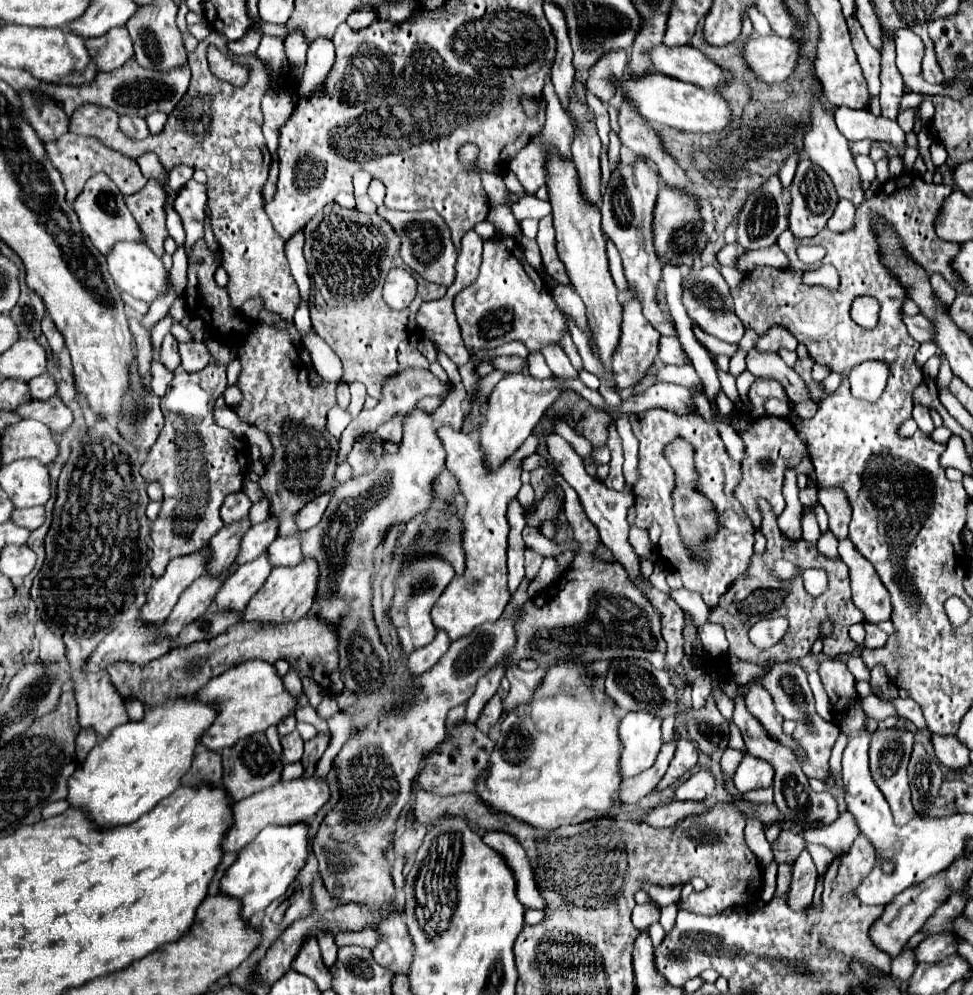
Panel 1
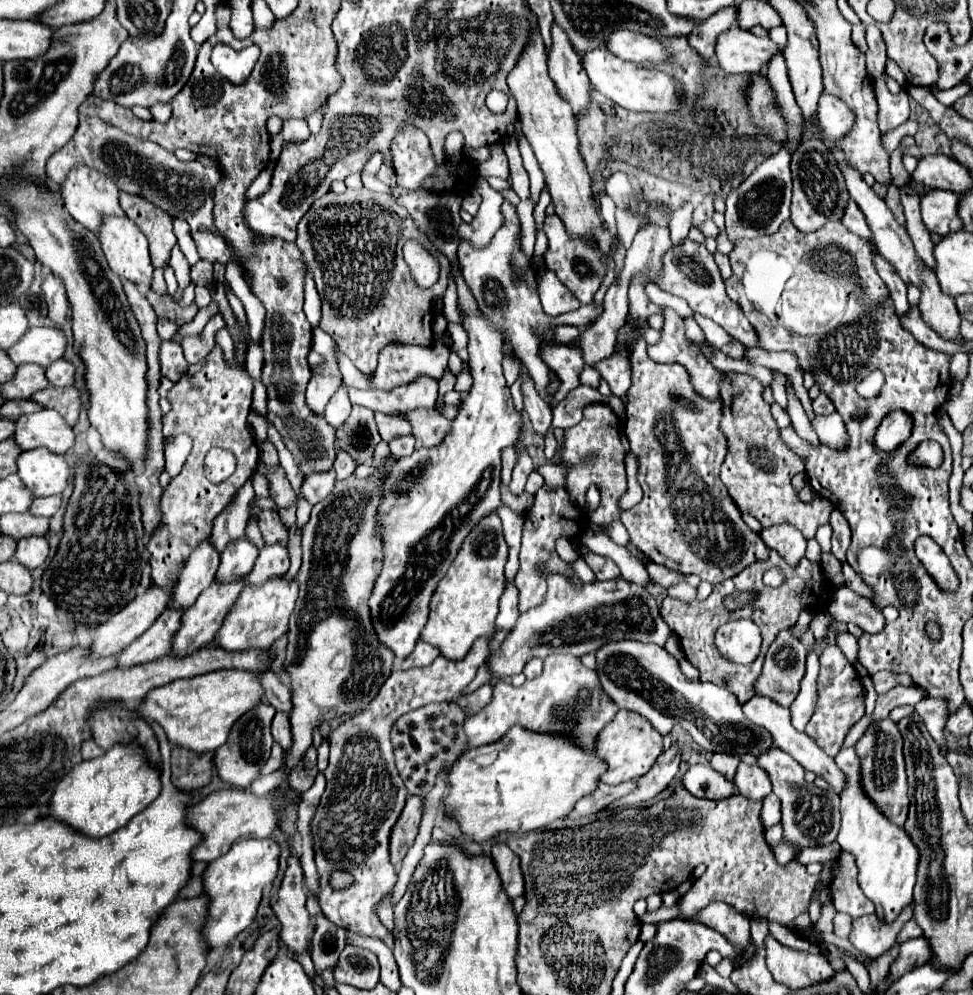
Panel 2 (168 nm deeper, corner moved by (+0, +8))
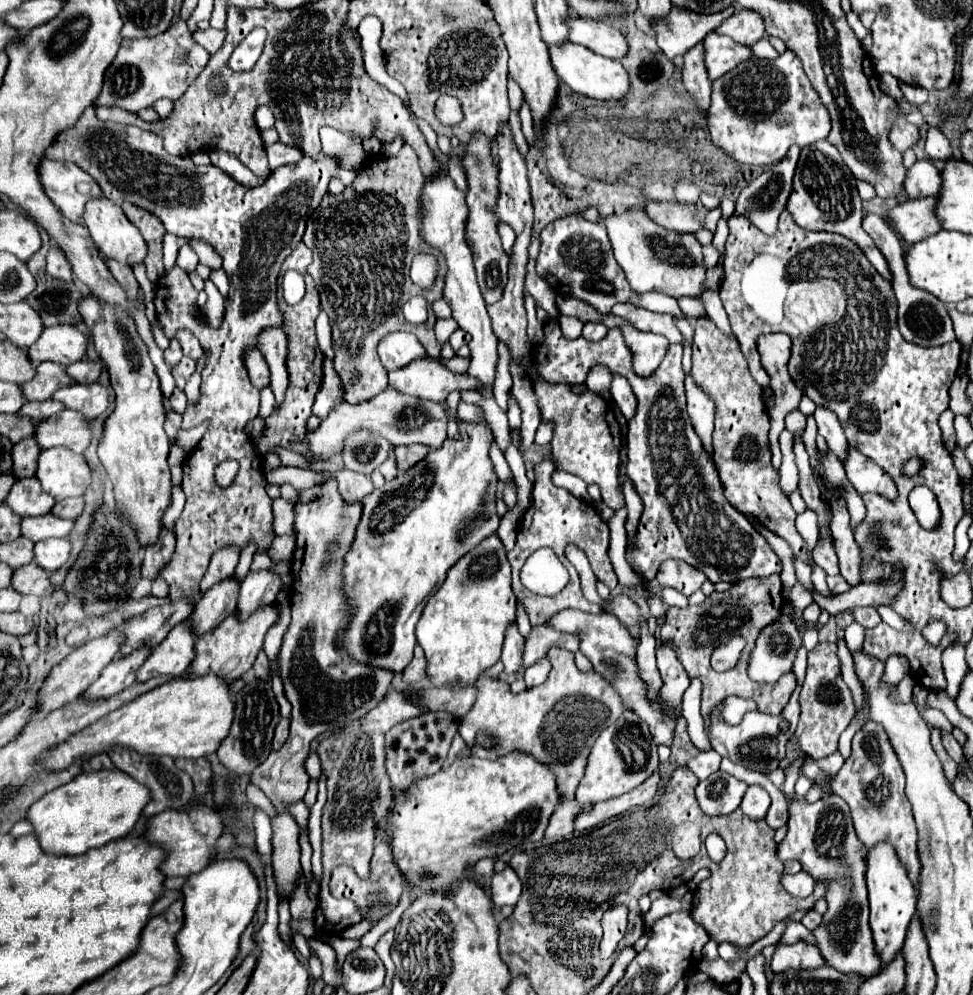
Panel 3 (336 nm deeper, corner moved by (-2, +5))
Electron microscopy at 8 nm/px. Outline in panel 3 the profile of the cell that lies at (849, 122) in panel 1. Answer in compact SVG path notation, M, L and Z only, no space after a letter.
M789 49L773 61L751 57L711 87L709 135L729 159L743 165L773 165L786 156L791 145L813 145L827 139L831 121L815 89L803 73L801 61Z

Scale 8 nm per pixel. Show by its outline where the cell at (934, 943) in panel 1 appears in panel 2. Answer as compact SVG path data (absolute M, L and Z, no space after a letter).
M915 938L901 944L901 952L897 960L891 964L891 976L899 978L905 972L913 970L915 966L921 966L933 958L933 948L929 946L927 938Z

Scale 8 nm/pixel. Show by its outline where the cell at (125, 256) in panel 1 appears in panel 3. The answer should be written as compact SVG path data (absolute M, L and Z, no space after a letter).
M91 199L87 201L85 205L85 211L83 211L83 223L87 225L89 229L89 235L93 239L93 243L97 245L99 253L103 257L111 257L111 259L117 259L125 265L133 265L133 263L139 263L145 259L147 255L147 245L139 233L139 229L125 217L123 209L119 203L111 201L111 199Z

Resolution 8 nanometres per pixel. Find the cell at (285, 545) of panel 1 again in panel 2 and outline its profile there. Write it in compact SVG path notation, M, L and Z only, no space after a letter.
M263 546L253 570L247 574L247 584L261 584L271 576L281 576L289 570L289 552L283 546Z

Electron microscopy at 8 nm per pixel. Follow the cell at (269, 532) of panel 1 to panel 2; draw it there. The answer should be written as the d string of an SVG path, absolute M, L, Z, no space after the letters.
M239 538L237 542L229 542L229 546L221 554L221 564L217 570L217 580L229 582L237 580L253 568L253 562L257 560L257 546L249 538Z

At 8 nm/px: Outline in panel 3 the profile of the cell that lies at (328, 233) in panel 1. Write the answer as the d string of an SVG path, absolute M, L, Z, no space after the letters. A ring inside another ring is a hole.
M404 145L393 159L383 159L371 161L367 171L357 173L355 181L343 189L339 195L323 195L319 207L307 221L307 231L303 235L303 243L313 251L313 263L309 267L309 273L313 281L317 283L317 289L321 293L321 309L329 315L331 329L333 329L333 351L335 351L335 371L339 373L339 379L343 383L343 399L347 403L361 403L373 399L377 393L381 393L387 387L387 371L379 363L377 355L377 343L391 331L409 331L415 333L425 347L429 357L439 357L441 343L435 339L435 313L429 307L429 321L425 325L413 325L407 323L401 307L405 301L413 295L423 293L429 301L429 305L439 299L443 293L443 279L445 279L445 261L439 251L433 247L429 249L423 245L419 239L419 219L421 219L421 209L419 209L419 195L423 189L423 173L419 177L419 163L415 157L415 151ZM419 253L431 253L437 263L439 271L435 277L435 283L429 291L421 291L415 287L415 283L409 277L411 261Z

